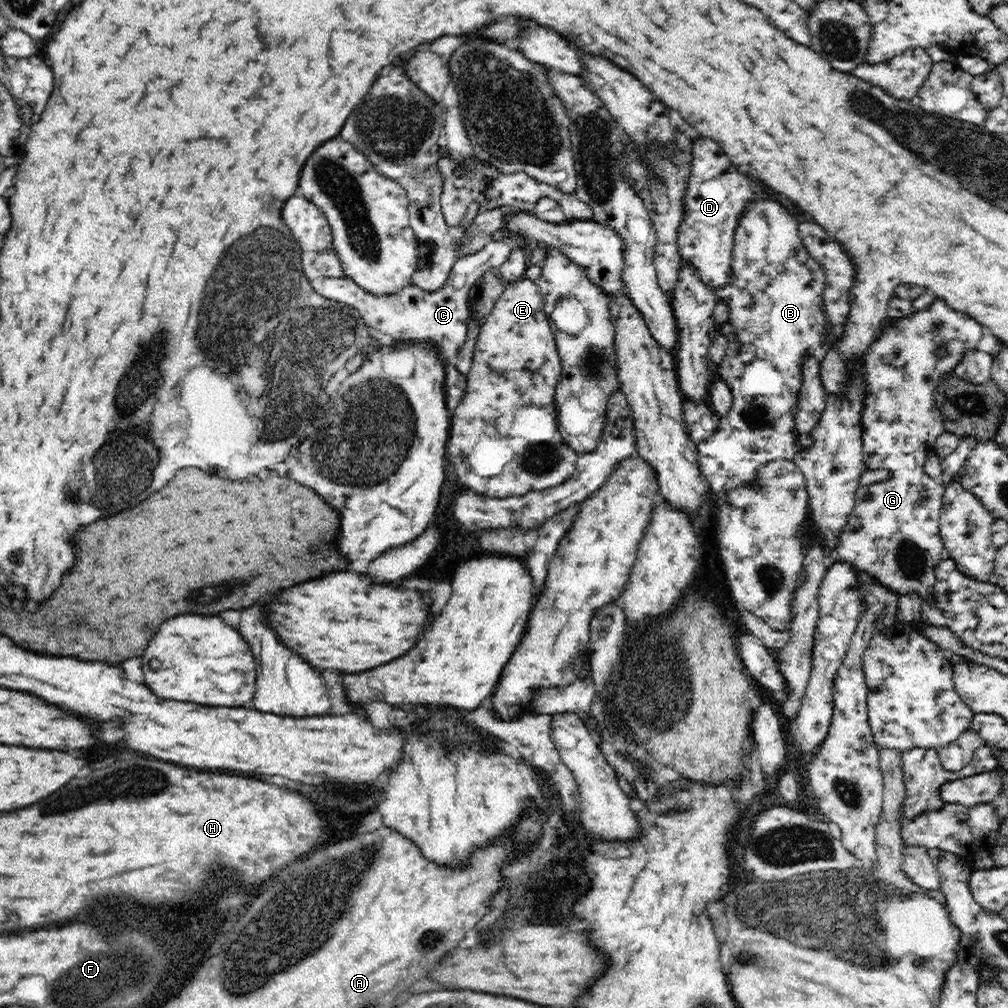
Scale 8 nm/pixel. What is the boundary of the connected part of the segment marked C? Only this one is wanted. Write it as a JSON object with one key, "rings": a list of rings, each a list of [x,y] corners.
{"rings":[[[507,232],[499,234],[499,237],[487,242],[480,252],[459,258],[452,266],[446,284],[442,288],[438,288],[436,292],[424,292],[421,288],[408,284],[396,294],[374,296],[362,290],[353,280],[346,277],[322,276],[311,280],[311,284],[315,291],[320,293],[320,296],[356,309],[368,327],[378,329],[381,333],[390,335],[397,341],[432,341],[434,345],[438,345],[438,353],[446,359],[446,364],[454,364],[456,354],[466,340],[471,306],[467,302],[467,298],[471,286],[480,281],[487,270],[498,269],[508,260],[509,255],[515,249],[522,246],[523,241],[520,238],[515,238]]]}

